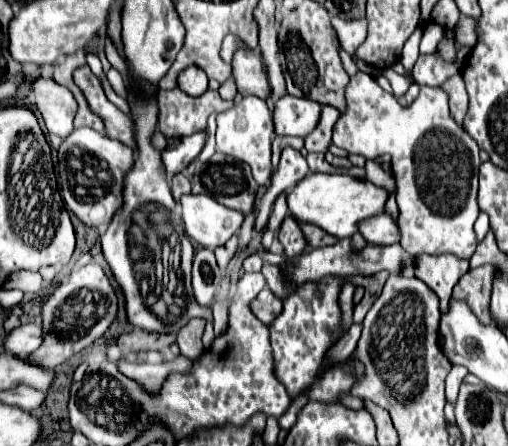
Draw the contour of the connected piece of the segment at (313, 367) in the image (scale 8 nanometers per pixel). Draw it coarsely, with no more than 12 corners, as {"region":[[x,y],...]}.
{"region":[[341,277],[307,281],[269,327],[277,379],[295,397],[337,403]]}

